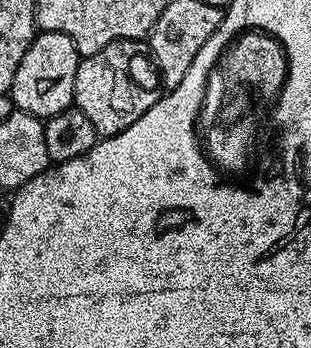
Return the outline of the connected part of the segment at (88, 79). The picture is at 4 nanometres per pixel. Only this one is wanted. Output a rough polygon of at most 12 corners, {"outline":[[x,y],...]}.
{"outline":[[130,38],[85,54],[75,109],[97,135],[130,128],[158,97],[132,75]]}

